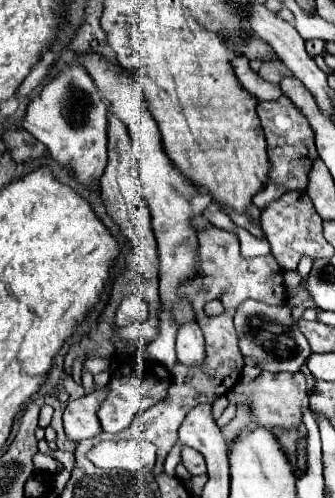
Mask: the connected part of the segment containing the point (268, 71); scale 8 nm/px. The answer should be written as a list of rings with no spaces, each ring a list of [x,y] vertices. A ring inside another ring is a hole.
[[[274,57],[272,61],[264,61],[262,67],[260,67],[260,75],[266,79],[266,81],[272,81],[272,83],[280,83],[282,77],[294,77],[294,73],[284,65],[282,59]]]

